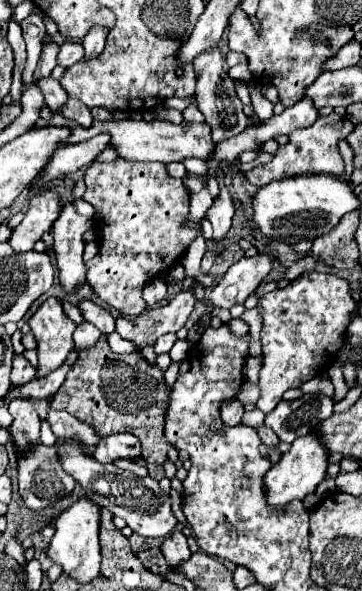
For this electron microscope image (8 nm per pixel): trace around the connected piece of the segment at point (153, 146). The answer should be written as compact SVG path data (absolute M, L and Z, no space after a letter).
M61 114L53 116L55 120L51 120L51 124L57 126L67 126L71 128L71 134L67 136L67 140L63 140L63 144L77 144L77 142L85 142L97 134L109 134L111 136L111 144L107 144L109 148L115 148L117 156L123 160L149 160L149 162L181 162L187 156L195 156L201 160L209 160L211 152L215 148L213 140L211 140L211 128L207 124L191 124L191 122L181 122L181 124L171 124L171 122L145 122L145 120L109 120L109 122L101 122L101 120L93 120L93 124L89 128L77 124L71 118L65 118Z

